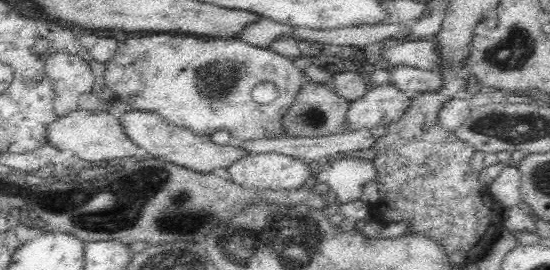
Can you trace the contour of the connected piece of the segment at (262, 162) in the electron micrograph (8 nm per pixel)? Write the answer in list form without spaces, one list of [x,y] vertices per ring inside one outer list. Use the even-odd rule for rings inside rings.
[[[246,153],[226,167],[229,181],[252,189],[292,190],[308,179],[308,163],[278,153]]]

